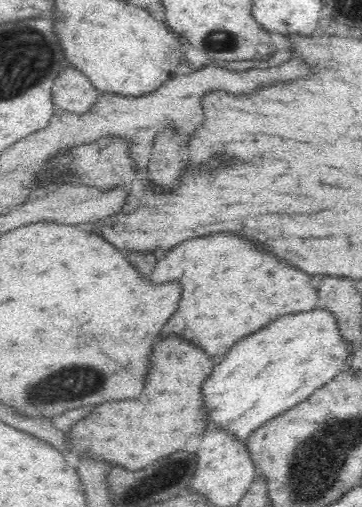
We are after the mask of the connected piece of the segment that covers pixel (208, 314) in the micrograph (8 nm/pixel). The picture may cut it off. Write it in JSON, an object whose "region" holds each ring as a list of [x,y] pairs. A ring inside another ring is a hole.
{"region":[[[217,232],[185,240],[161,258],[151,276],[153,282],[181,280],[183,304],[161,332],[165,336],[183,336],[195,342],[209,356],[225,354],[237,340],[278,320],[283,314],[307,312],[317,304],[317,288],[311,286],[311,276],[299,268],[285,264],[271,252],[255,246],[249,240],[237,240],[231,232]],[[237,256],[237,262],[223,262]]]}

